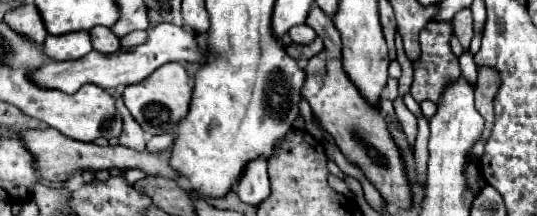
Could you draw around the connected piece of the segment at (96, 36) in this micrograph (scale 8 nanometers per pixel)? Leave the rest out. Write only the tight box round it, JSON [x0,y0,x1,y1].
[89,28,121,54]

